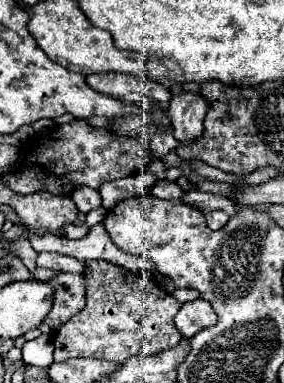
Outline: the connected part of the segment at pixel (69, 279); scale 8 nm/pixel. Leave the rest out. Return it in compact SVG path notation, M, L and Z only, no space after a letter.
M59 274L49 282L55 286L55 300L51 312L39 326L43 334L57 332L61 324L85 308L87 284L83 274Z

